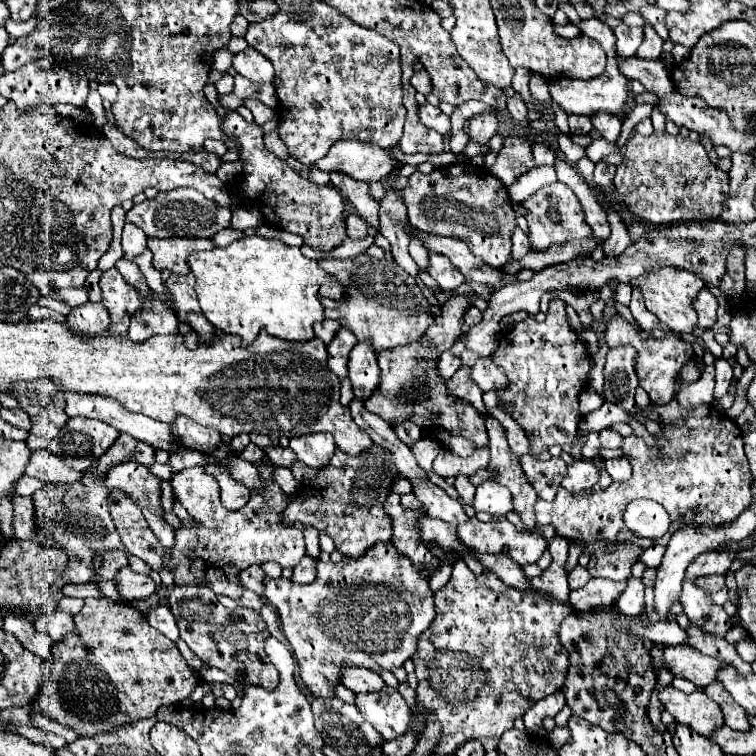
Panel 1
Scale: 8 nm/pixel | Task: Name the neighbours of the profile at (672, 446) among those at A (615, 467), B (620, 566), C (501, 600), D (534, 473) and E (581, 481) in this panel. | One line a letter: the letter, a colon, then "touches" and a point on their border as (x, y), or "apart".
A: touches (631, 471)
B: touches (630, 542)
C: touches (564, 536)
D: touches (554, 495)
E: touches (572, 491)

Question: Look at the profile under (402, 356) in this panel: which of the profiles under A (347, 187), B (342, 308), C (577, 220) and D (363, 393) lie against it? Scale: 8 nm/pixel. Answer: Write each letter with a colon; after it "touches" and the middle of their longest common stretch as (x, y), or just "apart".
A: apart
B: touches (397, 346)
C: apart
D: touches (379, 380)

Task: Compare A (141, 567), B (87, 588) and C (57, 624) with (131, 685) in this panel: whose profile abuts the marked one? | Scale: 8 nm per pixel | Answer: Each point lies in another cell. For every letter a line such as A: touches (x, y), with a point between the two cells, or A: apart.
A: apart
B: touches (95, 597)
C: touches (66, 635)

